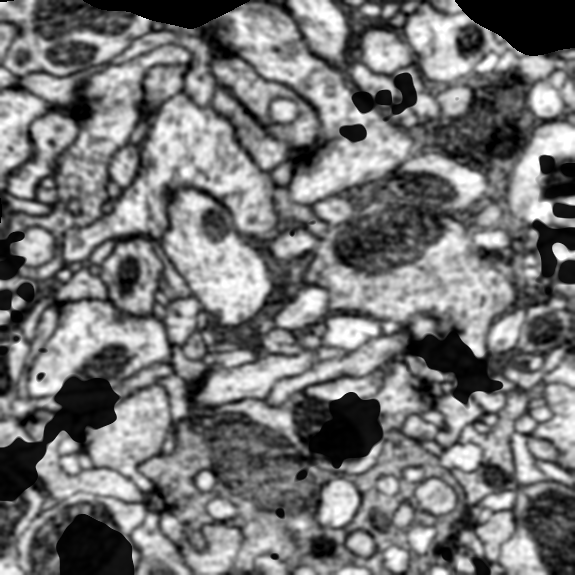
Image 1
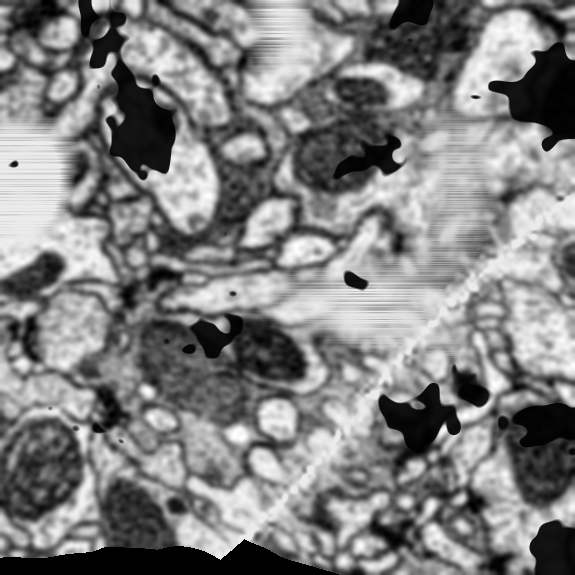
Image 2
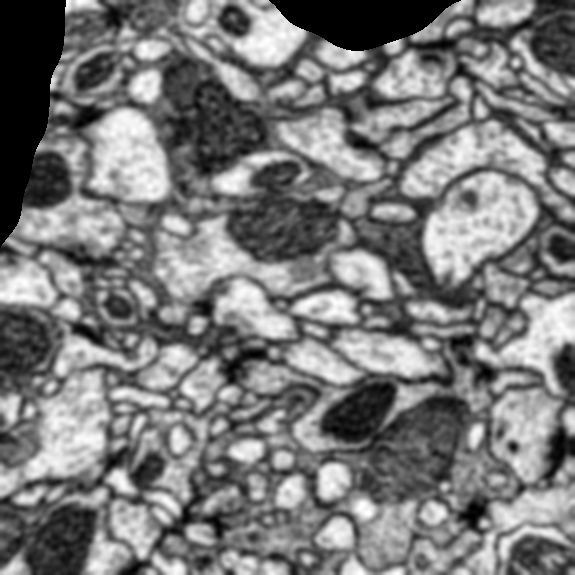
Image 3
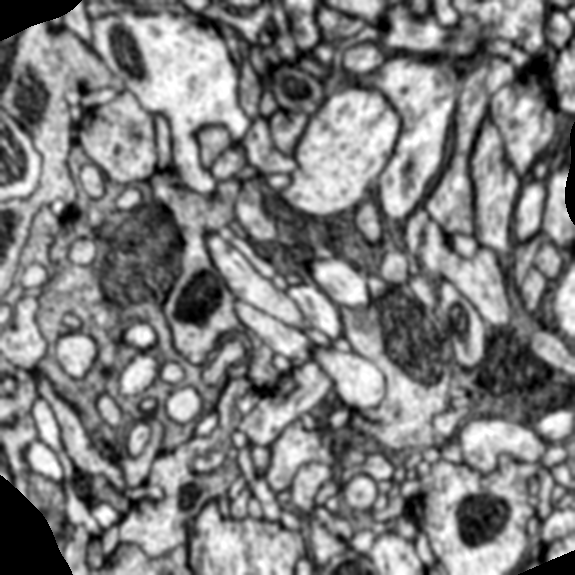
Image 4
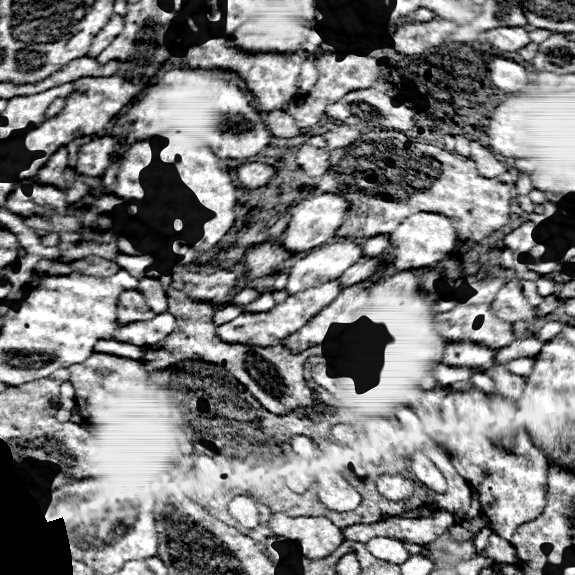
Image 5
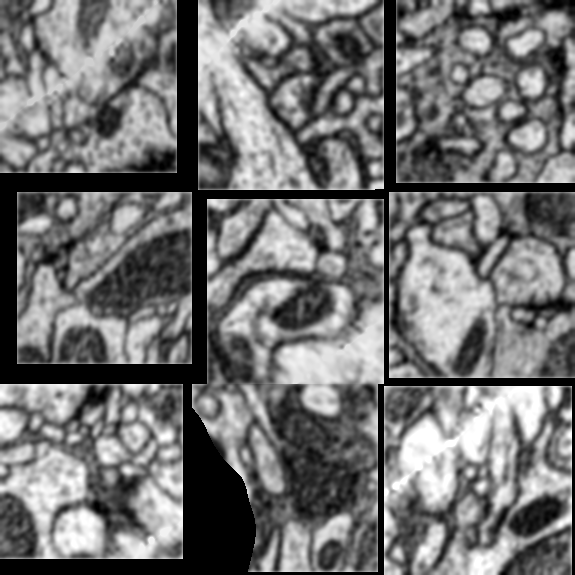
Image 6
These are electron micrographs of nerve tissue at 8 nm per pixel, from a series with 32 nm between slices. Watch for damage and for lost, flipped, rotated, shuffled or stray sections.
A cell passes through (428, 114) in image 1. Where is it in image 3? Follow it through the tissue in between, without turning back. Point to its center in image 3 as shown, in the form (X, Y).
(288, 90)

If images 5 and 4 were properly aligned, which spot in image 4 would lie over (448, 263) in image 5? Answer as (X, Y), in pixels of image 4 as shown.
(346, 412)

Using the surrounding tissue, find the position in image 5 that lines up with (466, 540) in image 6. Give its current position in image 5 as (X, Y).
(220, 313)

